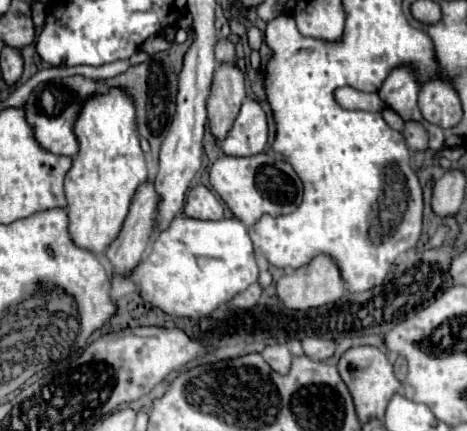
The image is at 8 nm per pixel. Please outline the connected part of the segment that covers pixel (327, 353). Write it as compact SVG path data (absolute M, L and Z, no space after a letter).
M302 339L302 349L304 349L304 355L310 357L312 361L326 361L334 355L334 349L336 345L328 339Z

